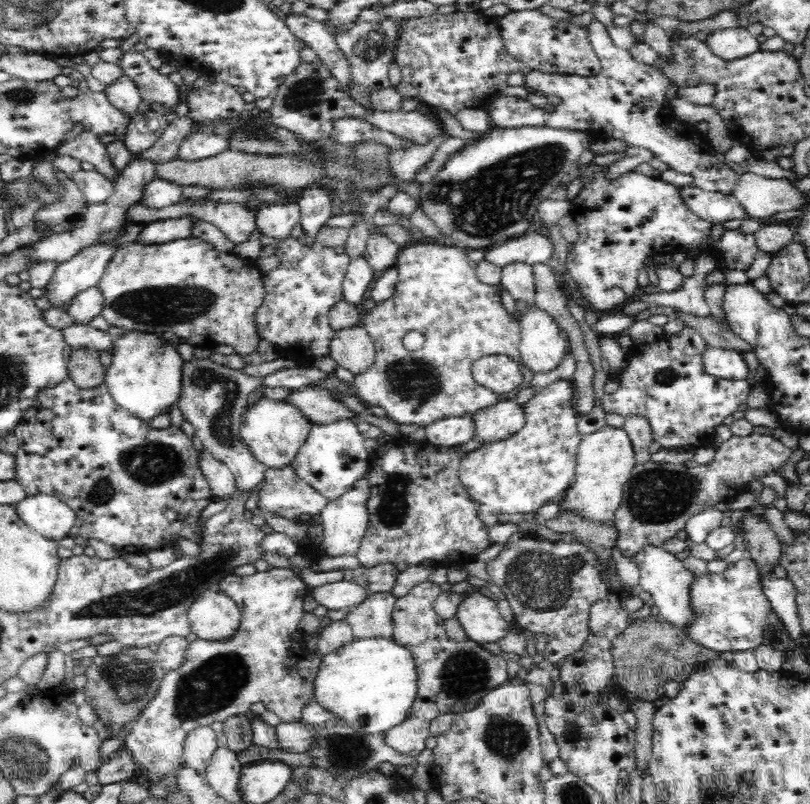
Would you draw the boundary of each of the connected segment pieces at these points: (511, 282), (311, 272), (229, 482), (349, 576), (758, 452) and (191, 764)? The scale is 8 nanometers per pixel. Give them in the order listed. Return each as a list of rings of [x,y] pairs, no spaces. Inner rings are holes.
[[[522,262],[502,267],[501,285],[516,301],[535,302],[536,287],[532,266]]]
[[[283,237],[262,238],[260,245],[266,246],[266,244],[280,244],[280,250],[276,250],[276,254],[282,260],[282,266],[276,266],[268,274],[264,274],[262,306],[254,312],[256,333],[260,335],[260,338],[276,344],[282,350],[290,348],[289,358],[298,362],[299,365],[309,363],[310,358],[330,356],[329,344],[336,332],[329,323],[329,310],[343,299],[343,280],[352,258],[345,252],[337,254],[334,248],[318,242],[300,246],[300,240],[294,240],[294,238],[290,240]]]
[[[206,448],[199,451],[199,465],[216,498],[235,494],[237,488],[233,472]]]
[[[390,562],[367,568],[361,565],[354,569],[339,570],[345,580],[364,586],[369,596],[376,593],[391,593],[397,580],[398,568]]]
[[[752,433],[745,437],[732,435],[719,443],[714,458],[702,466],[689,467],[684,463],[675,464],[672,460],[636,463],[614,516],[614,525],[619,532],[618,549],[623,556],[631,559],[643,550],[644,545],[662,547],[666,540],[676,536],[678,530],[685,528],[691,516],[758,486],[759,480],[767,474],[778,473],[792,452],[769,434]]]
[[[209,725],[194,728],[184,740],[182,761],[188,768],[204,775],[217,748],[218,735]]]

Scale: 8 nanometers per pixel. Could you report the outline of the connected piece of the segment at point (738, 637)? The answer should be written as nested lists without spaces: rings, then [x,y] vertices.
[[[746,555],[731,564],[722,574],[706,574],[696,578],[691,585],[692,620],[682,630],[687,639],[692,639],[706,650],[732,653],[752,651],[762,644],[767,630],[767,613],[772,610],[769,599],[763,592],[757,563]]]

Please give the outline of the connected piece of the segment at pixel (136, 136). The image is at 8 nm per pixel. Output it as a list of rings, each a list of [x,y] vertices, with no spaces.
[[[148,107],[137,113],[128,125],[124,143],[132,155],[140,154],[158,141],[165,128],[169,125],[165,114],[151,111]]]

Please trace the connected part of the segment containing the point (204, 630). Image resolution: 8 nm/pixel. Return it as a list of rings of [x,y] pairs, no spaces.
[[[216,588],[204,592],[191,605],[188,619],[191,632],[198,639],[218,642],[232,638],[242,620],[238,604]]]

